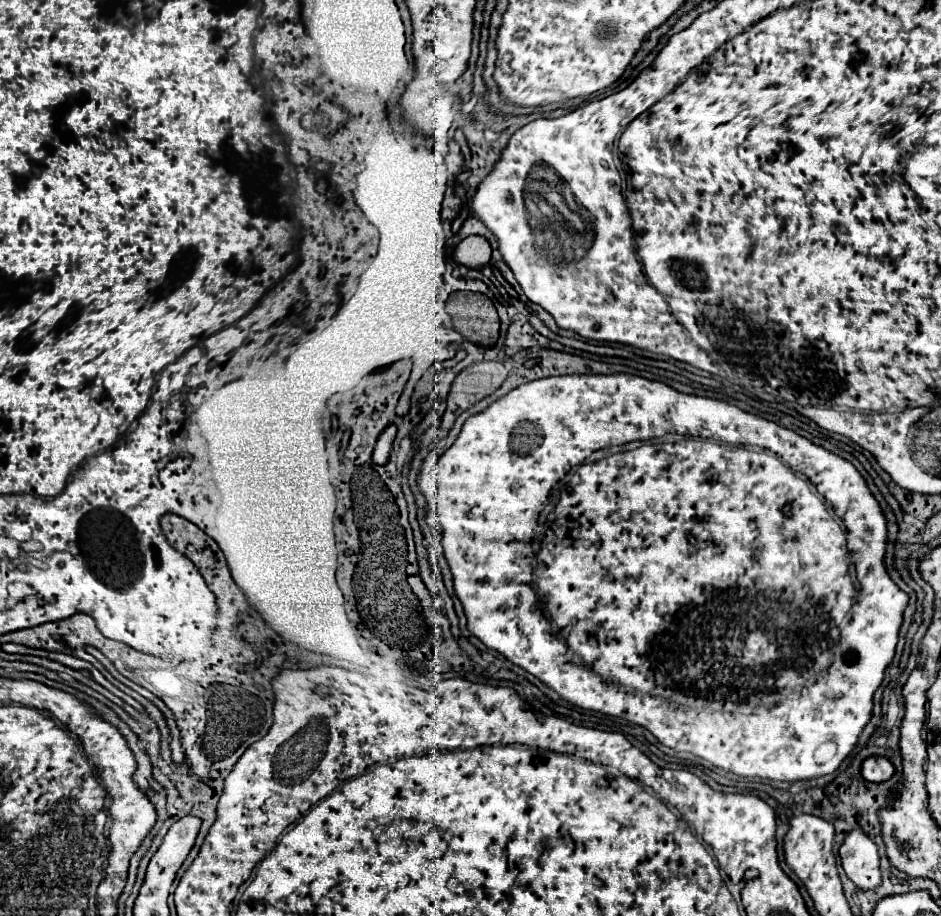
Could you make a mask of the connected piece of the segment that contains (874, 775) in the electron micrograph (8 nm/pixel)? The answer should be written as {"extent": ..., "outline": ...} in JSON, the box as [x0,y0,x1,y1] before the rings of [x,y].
{"extent":[862,757,894,783],"outline":[[[868,757],[862,763],[862,775],[870,783],[882,783],[894,775],[894,765],[886,757]]]}

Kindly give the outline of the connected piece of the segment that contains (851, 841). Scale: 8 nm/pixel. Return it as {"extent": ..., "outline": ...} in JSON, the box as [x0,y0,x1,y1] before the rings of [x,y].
{"extent":[840,829,882,889],"outline":[[[860,829],[852,831],[840,847],[842,867],[848,879],[860,889],[876,889],[882,883],[878,849]]]}

